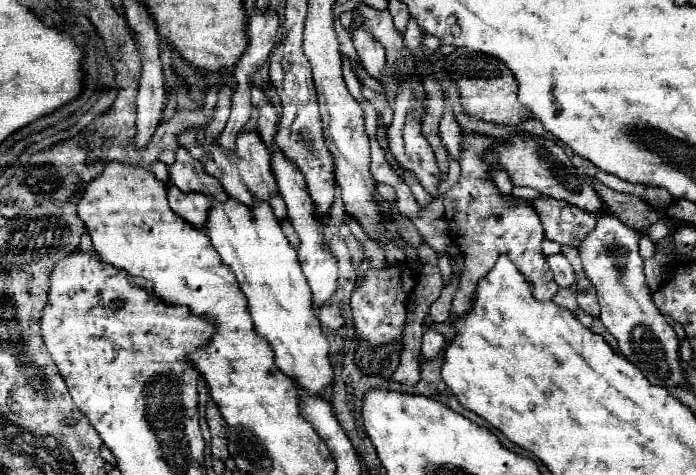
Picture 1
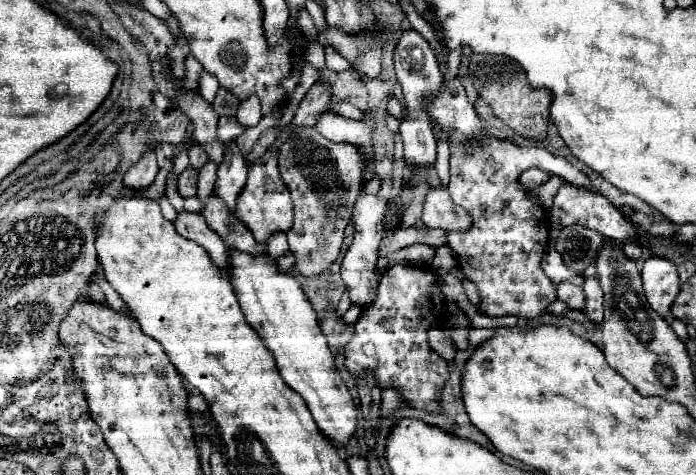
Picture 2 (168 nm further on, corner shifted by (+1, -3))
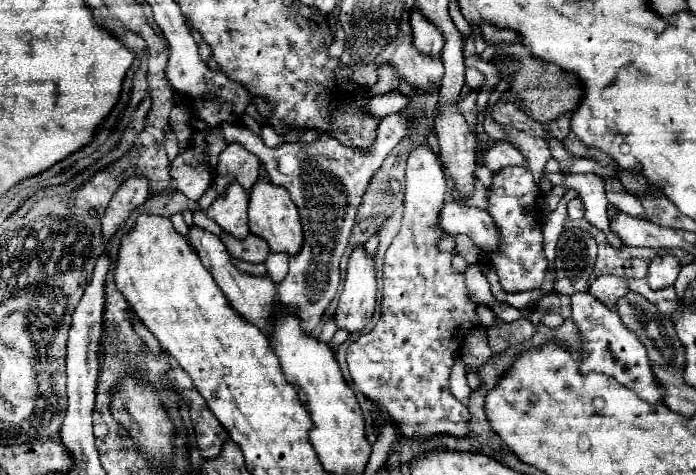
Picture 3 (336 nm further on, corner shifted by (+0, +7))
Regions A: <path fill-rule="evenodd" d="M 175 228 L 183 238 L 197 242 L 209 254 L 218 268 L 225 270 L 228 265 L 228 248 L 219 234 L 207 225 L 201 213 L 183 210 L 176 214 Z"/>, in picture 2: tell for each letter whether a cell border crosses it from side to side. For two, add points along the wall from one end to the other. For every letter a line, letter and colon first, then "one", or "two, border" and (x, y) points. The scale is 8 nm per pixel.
A: one

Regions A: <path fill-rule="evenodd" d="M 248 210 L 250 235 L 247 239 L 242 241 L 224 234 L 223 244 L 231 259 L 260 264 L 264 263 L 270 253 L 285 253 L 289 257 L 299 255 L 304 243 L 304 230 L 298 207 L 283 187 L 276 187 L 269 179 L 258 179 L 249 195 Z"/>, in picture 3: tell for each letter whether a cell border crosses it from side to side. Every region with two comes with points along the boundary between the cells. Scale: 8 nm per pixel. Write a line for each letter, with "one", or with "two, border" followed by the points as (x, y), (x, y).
A: two, border (250, 234), (252, 233), (260, 237), (267, 244), (271, 252)

